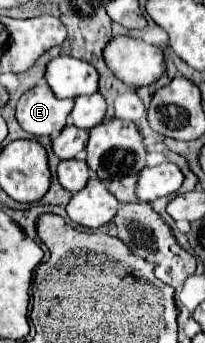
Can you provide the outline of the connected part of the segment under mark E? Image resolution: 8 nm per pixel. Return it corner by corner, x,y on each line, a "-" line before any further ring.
42,81
26,91
16,107
20,127
36,137
54,135
66,127
66,119
74,107
72,99
58,99

